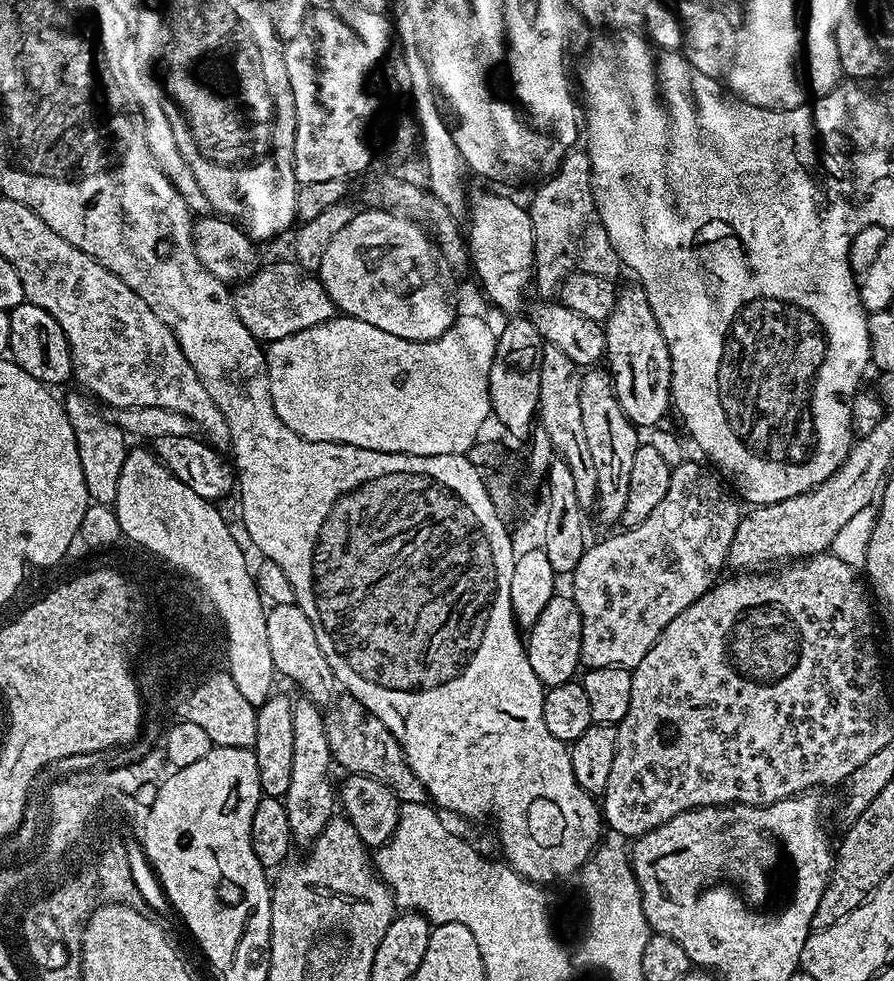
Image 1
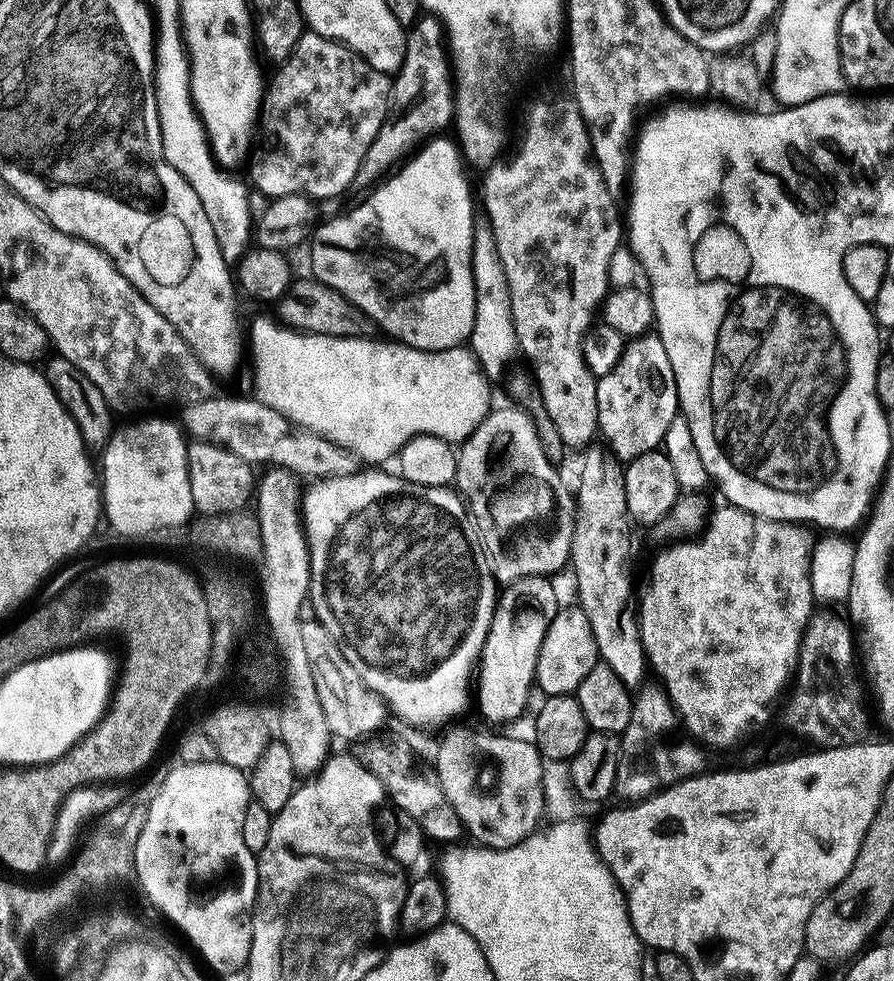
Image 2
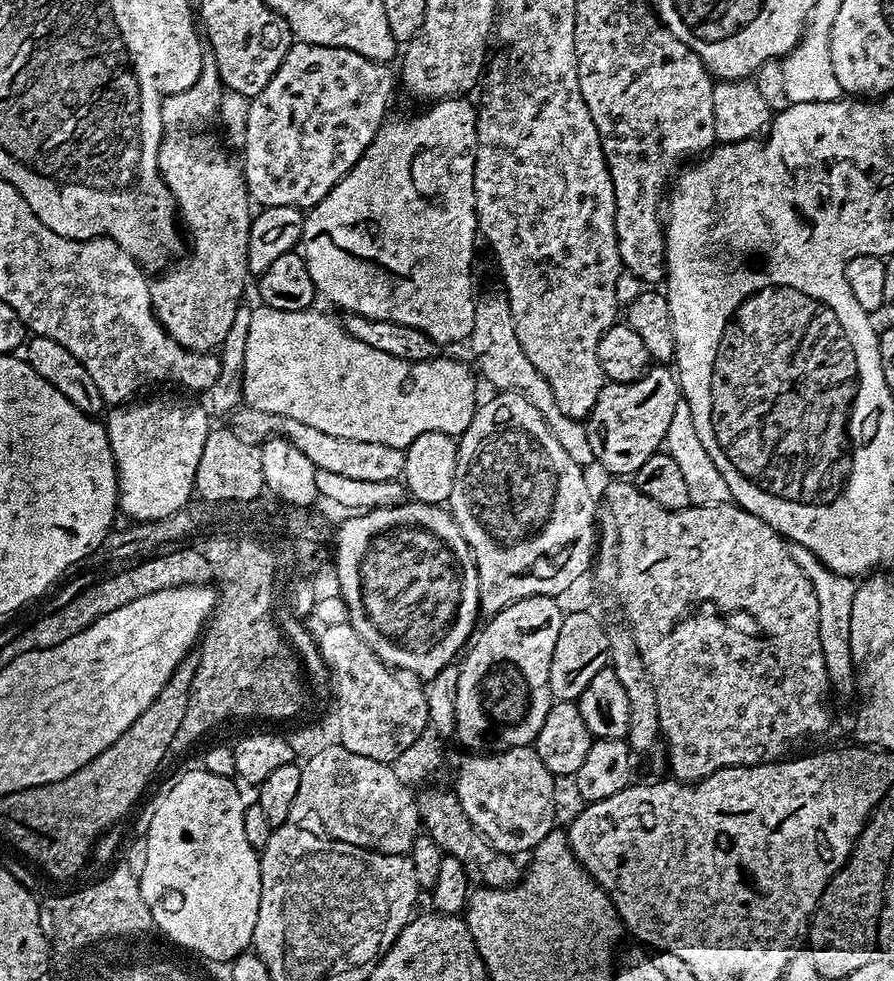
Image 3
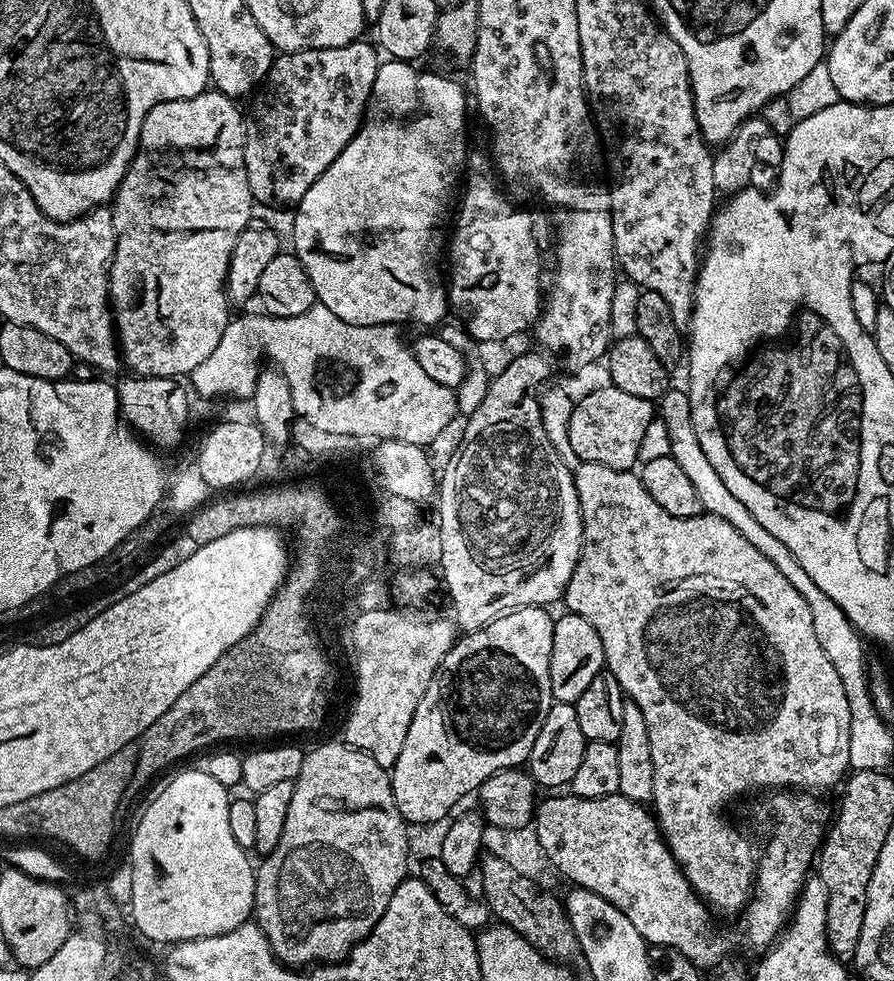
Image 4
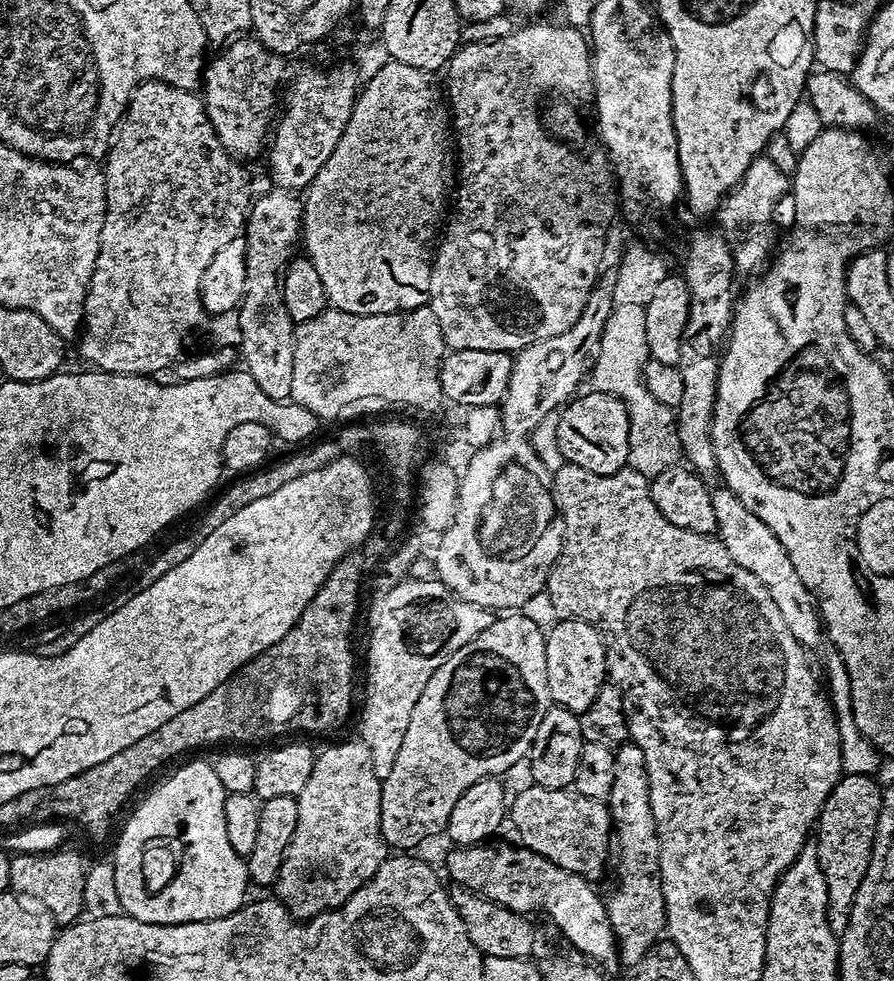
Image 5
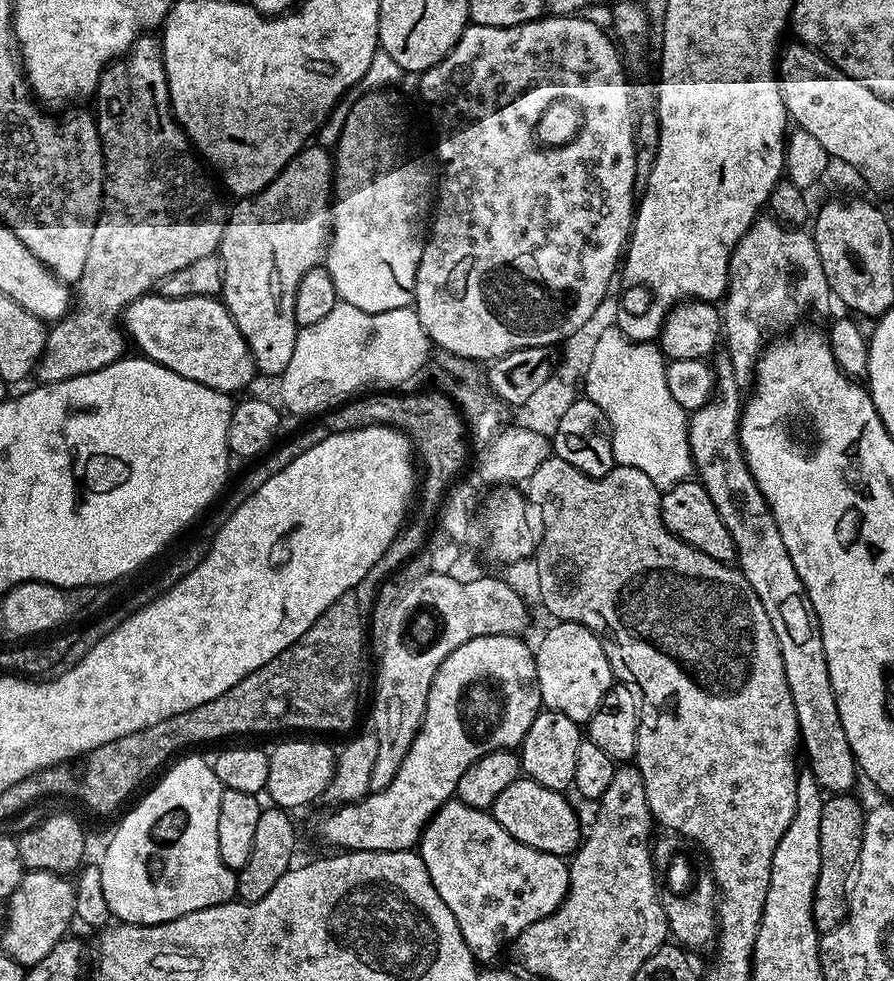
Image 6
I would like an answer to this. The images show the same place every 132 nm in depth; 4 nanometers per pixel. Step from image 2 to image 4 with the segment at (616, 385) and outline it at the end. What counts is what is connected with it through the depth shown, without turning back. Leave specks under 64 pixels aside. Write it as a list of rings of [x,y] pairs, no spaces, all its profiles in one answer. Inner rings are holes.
[[[611,386],[573,403],[569,420],[570,447],[585,464],[631,469],[640,455],[646,426],[654,419],[653,401],[643,400]]]

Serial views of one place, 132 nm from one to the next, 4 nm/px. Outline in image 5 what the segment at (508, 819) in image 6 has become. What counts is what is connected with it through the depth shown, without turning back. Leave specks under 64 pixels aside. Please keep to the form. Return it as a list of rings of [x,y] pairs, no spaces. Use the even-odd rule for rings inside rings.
[[[529,783],[527,787],[522,789],[517,796],[513,795],[510,800],[510,824],[512,820],[517,834],[520,835],[519,843],[532,852],[542,854],[547,860],[554,862],[554,866],[562,866],[562,870],[570,870],[589,882],[596,882],[596,879],[603,874],[604,867],[607,864],[609,867],[610,845],[614,840],[612,814],[608,810],[607,803],[594,798],[586,798],[571,787],[547,788],[534,783]]]

